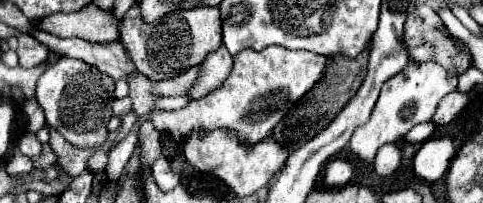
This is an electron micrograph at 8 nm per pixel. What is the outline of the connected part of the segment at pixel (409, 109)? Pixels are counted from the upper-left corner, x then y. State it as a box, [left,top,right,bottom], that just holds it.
[350,60,458,164]

